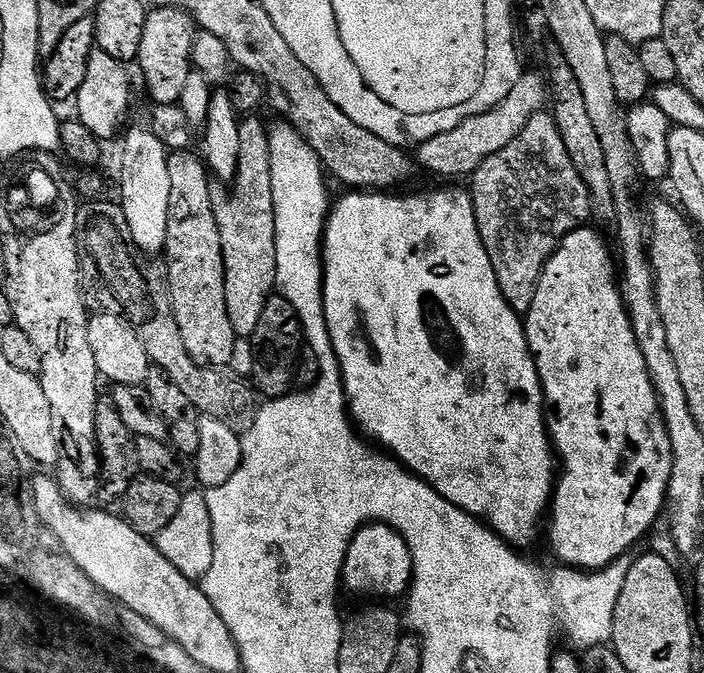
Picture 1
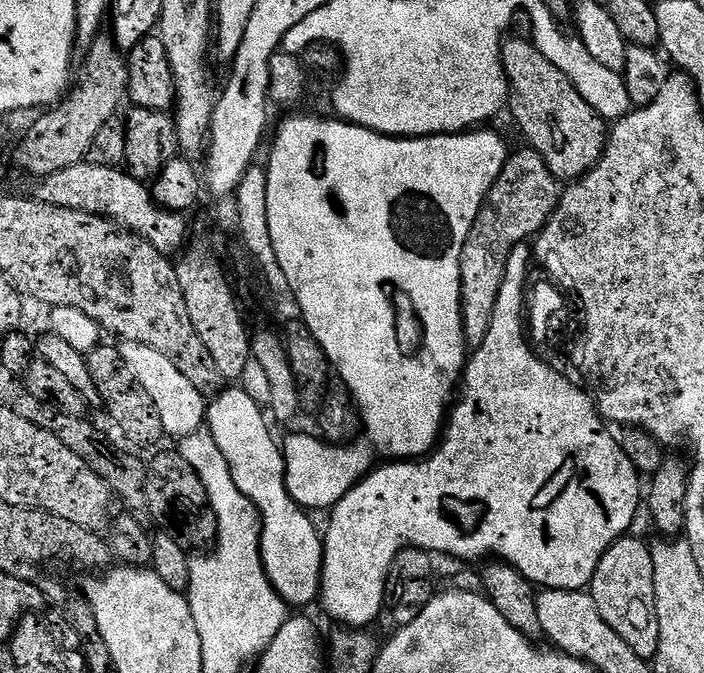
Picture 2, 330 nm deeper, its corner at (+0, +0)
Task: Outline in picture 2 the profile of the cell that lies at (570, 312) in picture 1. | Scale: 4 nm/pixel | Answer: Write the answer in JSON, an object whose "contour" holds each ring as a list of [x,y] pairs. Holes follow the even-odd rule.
{"contour":[[[527,243],[516,244],[506,262],[506,274],[502,278],[502,290],[498,290],[498,303],[494,306],[494,318],[490,318],[490,330],[486,330],[486,338],[482,338],[482,342],[475,345],[474,351],[468,357],[468,363],[464,365],[462,387],[447,413],[446,427],[431,455],[427,459],[384,462],[381,463],[384,464],[381,468],[380,465],[373,467],[364,479],[351,485],[347,494],[330,509],[329,516],[332,517],[328,520],[328,529],[323,529],[322,532],[324,573],[320,579],[318,600],[321,605],[324,603],[325,614],[330,619],[337,620],[337,625],[364,630],[372,626],[368,624],[375,625],[379,621],[390,566],[394,558],[398,558],[398,554],[407,548],[420,548],[429,554],[445,552],[446,555],[457,556],[460,560],[484,562],[489,558],[495,558],[497,561],[514,566],[533,586],[539,586],[541,589],[557,588],[579,592],[591,585],[594,570],[598,570],[598,562],[602,562],[602,554],[606,554],[610,545],[631,529],[628,527],[635,522],[636,511],[639,508],[641,511],[642,476],[636,470],[634,462],[623,452],[621,441],[608,432],[600,432],[606,428],[606,424],[602,416],[596,413],[597,405],[593,397],[591,395],[588,397],[579,383],[573,382],[563,371],[557,370],[547,360],[537,355],[526,335],[526,289],[530,284],[530,269],[533,264],[533,249]]]}

